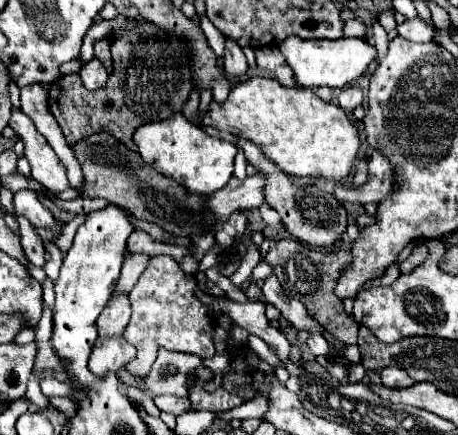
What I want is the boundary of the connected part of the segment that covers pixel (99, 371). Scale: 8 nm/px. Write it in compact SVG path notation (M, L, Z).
M124 337L96 339L90 355L88 369L98 377L104 377L108 371L118 371L136 357L136 347L132 347Z

